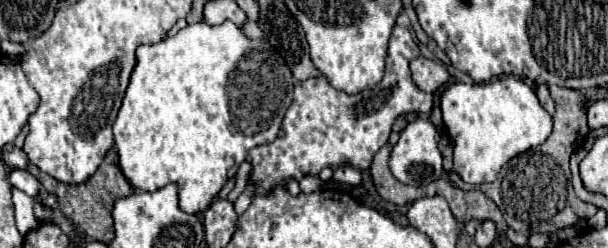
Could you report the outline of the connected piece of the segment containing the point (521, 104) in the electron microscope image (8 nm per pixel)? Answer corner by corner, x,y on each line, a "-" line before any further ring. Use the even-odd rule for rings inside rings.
513,75
503,79
493,79
489,83
473,83
473,85
451,83
441,95
441,111
443,111
443,123
447,127
447,133
455,149
455,171
461,175
465,183
473,183
473,185
491,183
509,159
531,147
545,143
553,129
553,119
541,107
535,91
529,85
525,85
521,79
515,79

